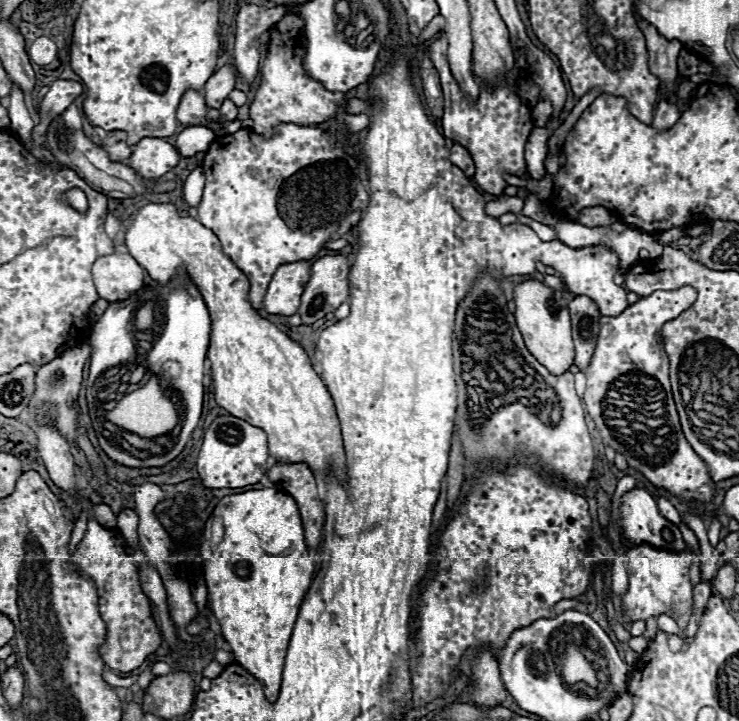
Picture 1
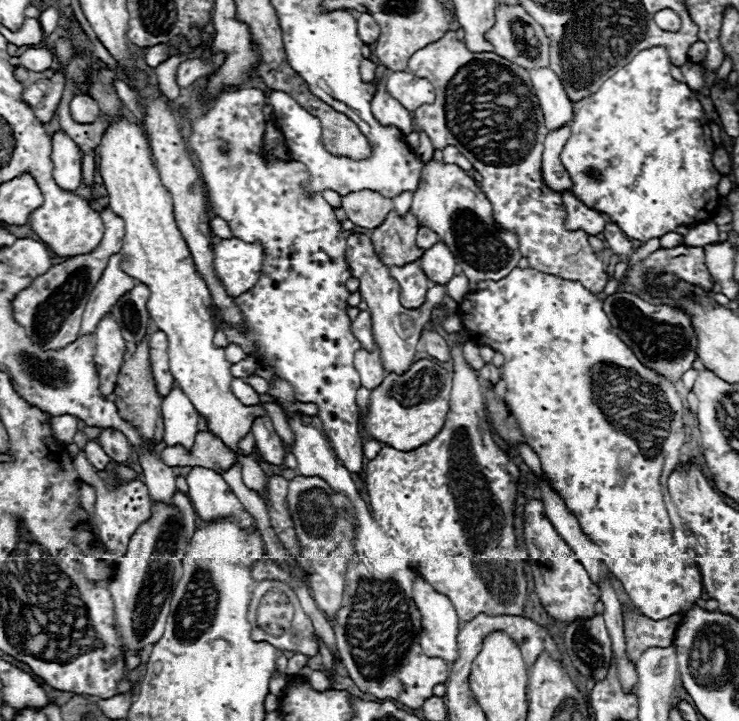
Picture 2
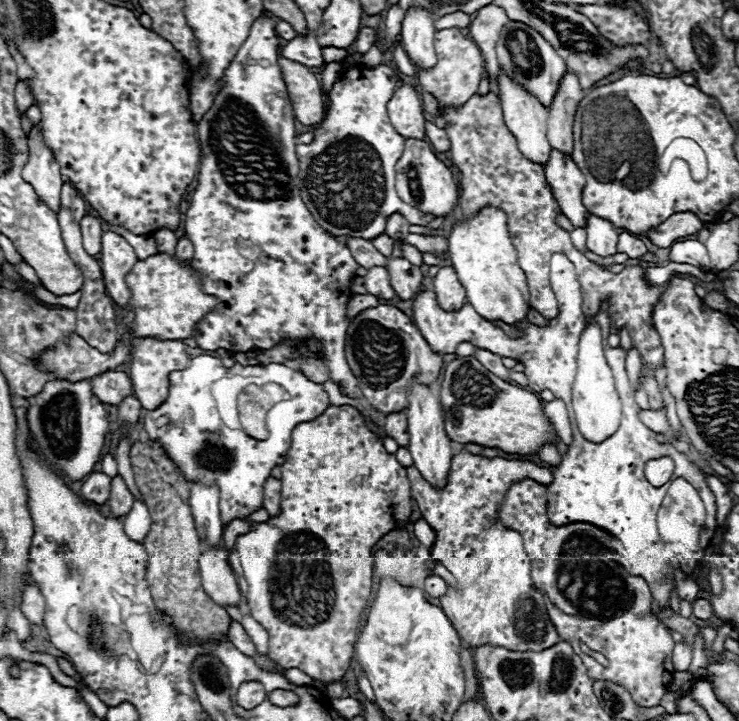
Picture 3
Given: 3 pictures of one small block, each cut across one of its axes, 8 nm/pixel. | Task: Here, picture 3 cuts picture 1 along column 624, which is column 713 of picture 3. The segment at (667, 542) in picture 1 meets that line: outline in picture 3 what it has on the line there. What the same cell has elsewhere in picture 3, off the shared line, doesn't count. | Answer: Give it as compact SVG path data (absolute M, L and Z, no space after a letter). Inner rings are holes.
M604 342L604 356L616 378L616 390L622 400L622 422L608 440L604 440L602 444L594 444L578 432L572 420L574 444L568 446L568 454L562 458L562 464L558 468L550 468L554 472L554 482L548 486L548 518L556 526L580 522L598 526L598 540L614 552L614 556L624 565L622 568L626 568L628 574L640 576L650 584L654 602L664 608L668 606L674 586L672 582L662 579L673 572L676 581L686 579L684 573L691 574L697 566L697 561L687 563L684 560L686 557L679 557L679 554L694 550L690 550L682 542L664 542L658 534L656 516L668 492L668 484L662 488L654 488L644 476L644 466L648 460L670 456L676 464L674 478L688 480L700 492L700 498L706 508L706 522L700 530L700 548L707 546L716 532L716 498L706 486L700 468L694 466L688 456L678 452L674 446L658 444L654 438L656 434L640 422L640 408L634 402L634 390L626 372L626 350L610 348L608 342Z

